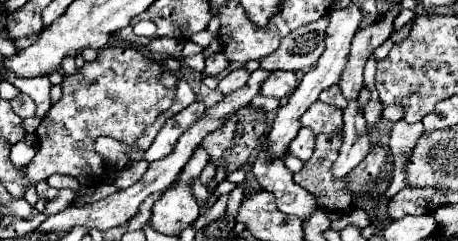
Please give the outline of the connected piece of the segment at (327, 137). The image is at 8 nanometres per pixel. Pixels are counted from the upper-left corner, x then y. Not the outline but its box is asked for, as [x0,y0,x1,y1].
[294,133,388,213]

